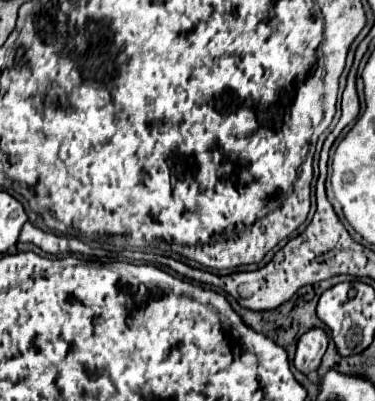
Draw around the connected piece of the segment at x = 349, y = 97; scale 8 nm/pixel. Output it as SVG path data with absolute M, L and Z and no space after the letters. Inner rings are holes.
M353 67L353 71L347 75L347 85L341 99L341 119L337 127L343 127L343 123L351 123L357 115L359 115L359 97L355 91L355 67Z

